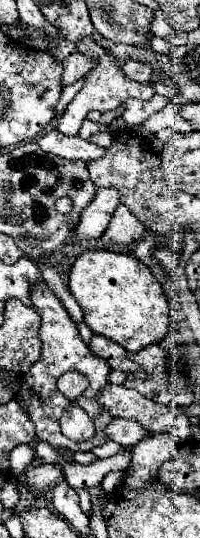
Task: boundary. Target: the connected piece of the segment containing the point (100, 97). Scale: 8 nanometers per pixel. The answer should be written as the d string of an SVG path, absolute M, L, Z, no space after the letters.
M81 37L81 39L75 43L75 47L77 47L77 51L79 51L81 55L85 55L85 57L89 57L89 59L93 61L93 69L85 75L85 85L83 85L81 91L75 95L75 99L67 105L65 113L63 113L61 119L59 119L57 129L59 129L63 135L77 135L77 133L79 133L79 127L81 127L81 121L83 121L83 119L87 117L87 113L93 111L93 109L105 113L105 111L109 111L109 109L117 109L123 101L127 101L127 99L131 99L131 97L133 97L133 99L141 99L141 101L149 101L149 99L155 95L155 91L153 91L153 87L151 87L149 83L137 83L137 81L133 81L133 79L127 79L127 77L123 75L121 67L117 65L117 59L115 59L111 53L107 53L101 45L97 45L91 37Z

